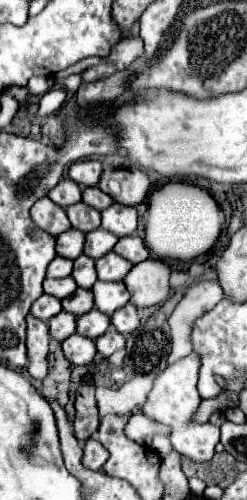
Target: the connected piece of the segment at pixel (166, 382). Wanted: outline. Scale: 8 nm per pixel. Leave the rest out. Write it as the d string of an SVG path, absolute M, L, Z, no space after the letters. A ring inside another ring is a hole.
M196 354L186 356L184 360L168 366L154 382L154 388L144 404L144 414L148 418L154 418L170 428L170 442L176 452L182 456L194 460L194 462L208 462L214 456L214 446L220 440L220 428L212 424L198 424L194 420L194 414L202 402L196 382L198 382L198 368L200 360Z

